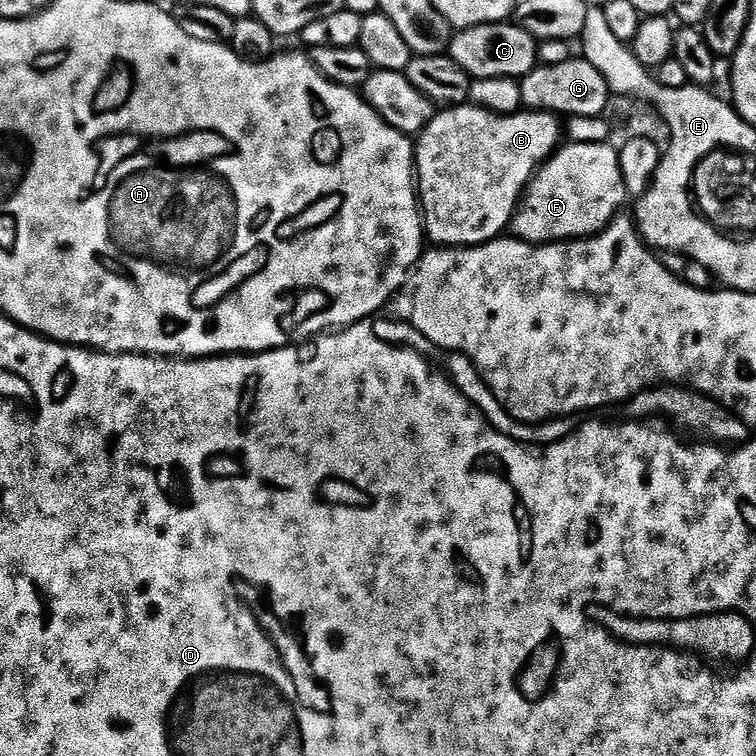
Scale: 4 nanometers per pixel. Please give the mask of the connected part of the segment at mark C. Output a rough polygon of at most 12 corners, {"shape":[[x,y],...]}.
{"shape":[[515,22],[461,28],[446,54],[472,80],[523,78],[538,41]]}

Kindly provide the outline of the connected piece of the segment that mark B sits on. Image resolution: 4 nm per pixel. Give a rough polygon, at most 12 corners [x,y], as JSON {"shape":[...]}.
{"shape":[[551,112],[438,134],[454,248],[507,229],[562,140]]}

